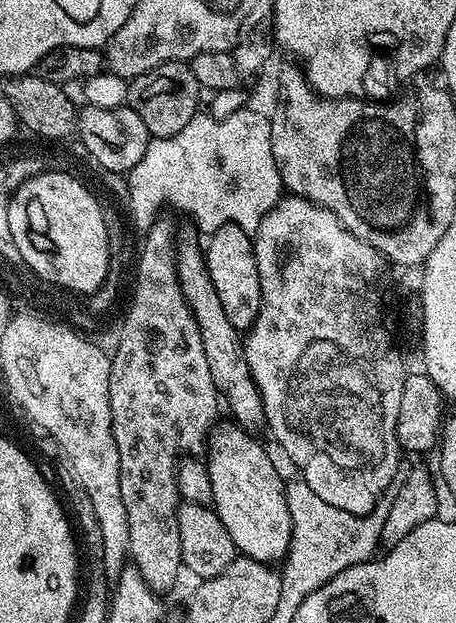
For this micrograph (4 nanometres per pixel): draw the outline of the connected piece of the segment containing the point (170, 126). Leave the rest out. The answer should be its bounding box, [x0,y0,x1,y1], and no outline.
[128,60,200,140]

